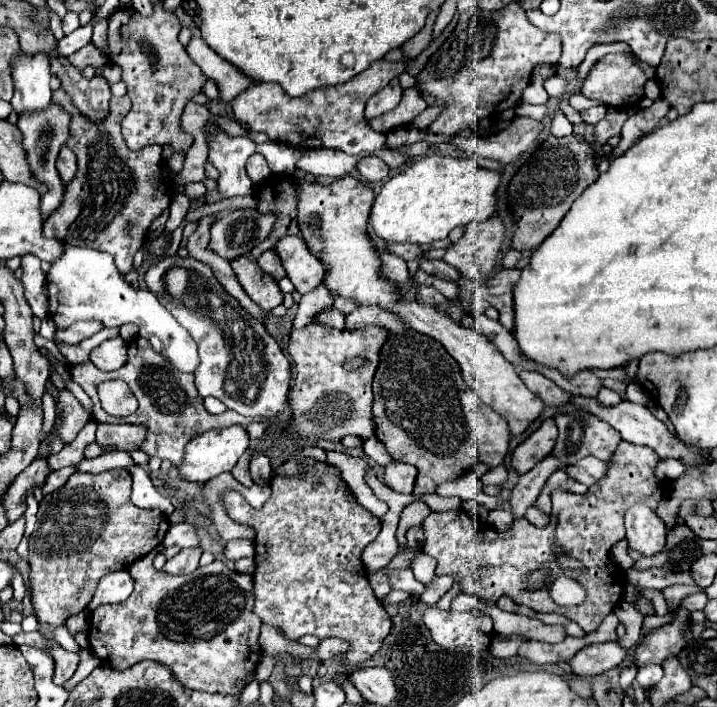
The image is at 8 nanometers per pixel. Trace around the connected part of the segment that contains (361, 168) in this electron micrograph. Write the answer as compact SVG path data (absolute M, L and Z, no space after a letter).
M370 156L370 158L364 158L362 162L358 162L358 172L360 172L362 180L370 184L370 182L380 182L380 180L384 180L384 178L388 176L390 168L388 168L380 158Z

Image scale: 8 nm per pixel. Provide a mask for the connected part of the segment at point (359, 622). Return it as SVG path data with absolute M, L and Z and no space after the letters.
M318 462L318 476L302 476L302 480L286 480L284 476L272 478L272 496L262 508L252 508L242 494L226 490L222 494L226 514L256 530L256 572L254 572L254 612L264 624L280 628L290 640L298 640L304 634L318 638L338 636L350 642L346 652L346 664L350 668L366 662L390 632L390 618L368 586L364 564L360 560L362 550L378 536L380 520L372 516L364 506L350 498L348 486L340 480L340 470Z

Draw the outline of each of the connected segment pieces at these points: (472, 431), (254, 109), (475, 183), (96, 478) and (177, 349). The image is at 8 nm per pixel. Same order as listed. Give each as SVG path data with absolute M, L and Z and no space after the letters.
M392 332L380 350L380 364L372 380L374 434L394 460L418 468L416 496L432 494L438 484L456 480L476 462L498 466L508 452L506 420L486 406L470 386L458 388L458 382L466 382L462 370L442 344L426 334Z
M376 60L374 64L370 64L364 72L360 72L358 76L354 76L352 80L348 80L346 84L336 84L336 86L328 86L328 88L316 88L300 98L290 98L278 84L254 84L248 90L242 92L242 96L238 96L238 100L234 100L232 110L234 110L234 118L244 124L248 130L252 132L264 132L270 142L278 142L278 144L288 144L292 148L300 148L300 150L312 150L312 148L334 148L346 154L360 154L360 152L374 152L384 148L384 134L374 132L372 128L368 128L366 120L364 120L364 106L368 102L370 96L378 94L392 78L398 78L406 68L406 62L388 62L388 60Z
M424 156L384 182L370 208L370 224L374 234L384 242L432 244L446 238L456 226L488 220L496 210L498 184L498 172L480 168L468 158Z
M114 468L114 470L104 470L100 474L76 472L68 478L68 482L60 490L50 492L42 498L36 514L38 524L32 538L28 540L28 564L30 564L32 608L40 624L38 632L44 640L54 640L50 632L62 626L68 616L78 614L88 606L100 578L104 578L110 572L124 570L134 560L138 560L138 556L144 556L164 540L170 528L166 516L160 510L142 510L134 506L130 500L130 490L132 490L132 478L128 470Z
M64 246L62 258L52 264L46 280L50 306L48 312L56 324L56 330L64 330L78 320L96 320L106 328L132 322L140 328L140 336L146 338L156 352L166 356L174 368L194 374L194 368L198 366L198 352L190 334L174 320L174 316L150 290L134 290L122 278L110 254L94 248Z

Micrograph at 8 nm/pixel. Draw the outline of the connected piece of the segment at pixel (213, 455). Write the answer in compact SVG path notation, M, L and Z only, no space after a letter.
M228 426L228 428L222 428L222 430L208 430L204 434L194 436L186 444L182 464L178 466L178 474L186 482L206 484L210 478L214 478L222 472L230 472L234 468L234 464L238 462L238 458L244 454L246 448L248 448L248 432L242 426Z

